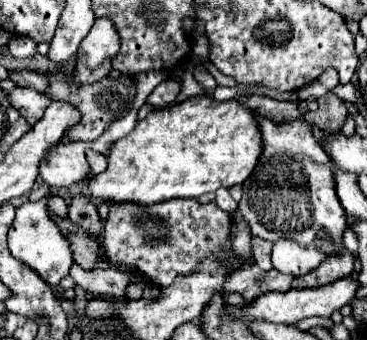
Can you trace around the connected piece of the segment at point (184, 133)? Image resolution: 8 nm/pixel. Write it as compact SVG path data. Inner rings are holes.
M206 95L190 97L182 103L156 109L108 153L108 169L90 177L90 165L84 157L84 141L66 141L56 145L48 159L40 163L40 177L52 189L70 189L86 185L88 195L104 203L140 203L154 205L178 197L200 197L220 187L242 183L256 167L262 139L250 109L238 101L216 101Z

